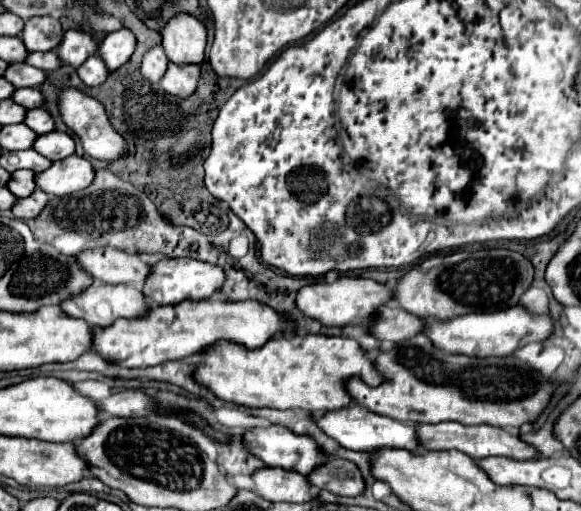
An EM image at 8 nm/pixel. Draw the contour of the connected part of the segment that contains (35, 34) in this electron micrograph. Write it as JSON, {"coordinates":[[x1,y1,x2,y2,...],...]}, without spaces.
{"coordinates":[[37,16,25,22,25,30,21,34,23,44,29,52,49,52,59,46,63,38,63,28,59,18,53,16]]}

